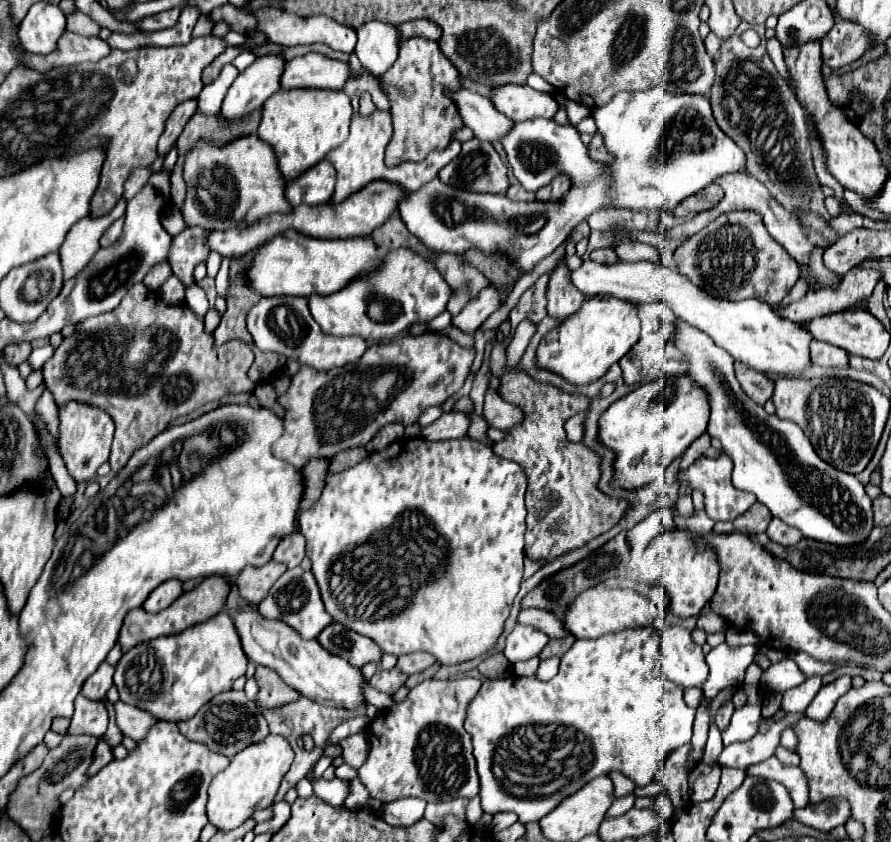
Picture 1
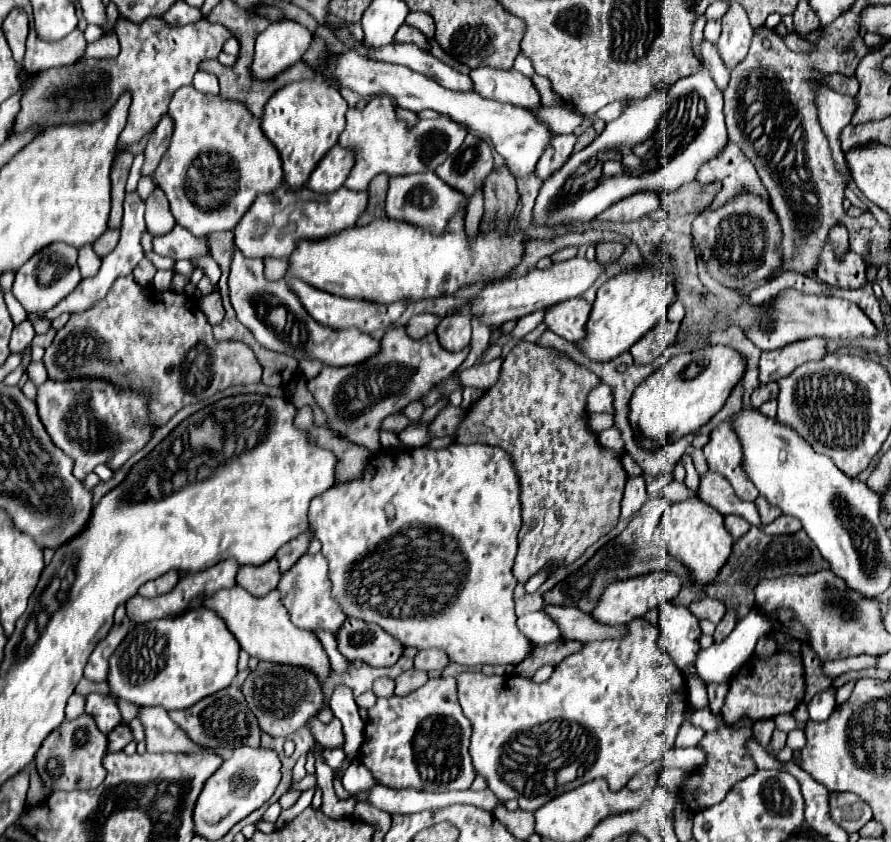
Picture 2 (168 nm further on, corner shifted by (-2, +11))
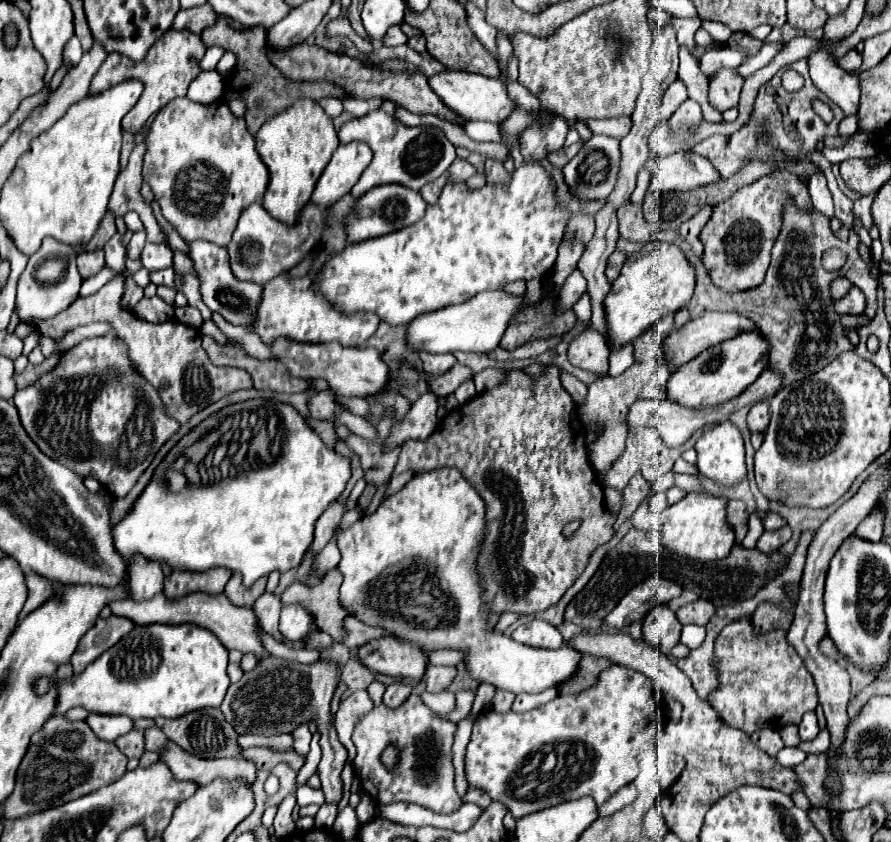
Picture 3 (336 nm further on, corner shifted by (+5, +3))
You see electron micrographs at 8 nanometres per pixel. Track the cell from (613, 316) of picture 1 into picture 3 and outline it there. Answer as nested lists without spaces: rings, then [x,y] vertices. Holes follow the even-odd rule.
[[[648,242],[638,252],[630,254],[620,276],[612,282],[612,288],[604,298],[604,320],[610,346],[622,348],[624,344],[634,342],[640,334],[652,328],[656,320],[684,308],[692,298],[694,286],[694,270],[678,246],[666,242]]]

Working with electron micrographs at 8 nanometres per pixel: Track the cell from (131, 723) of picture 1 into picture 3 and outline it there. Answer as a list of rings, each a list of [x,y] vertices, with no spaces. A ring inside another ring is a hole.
[[[168,740],[160,752],[160,762],[168,764],[176,780],[194,780],[200,786],[210,784],[214,778],[232,780],[234,776],[244,778],[246,782],[254,782],[256,764],[246,758],[218,758],[204,760],[184,752],[184,748],[176,748],[172,740]]]

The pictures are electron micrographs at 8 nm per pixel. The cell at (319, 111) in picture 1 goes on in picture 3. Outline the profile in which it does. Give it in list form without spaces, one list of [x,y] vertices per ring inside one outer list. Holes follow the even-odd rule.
[[[296,100],[296,104],[264,122],[256,132],[256,152],[270,170],[270,184],[262,200],[264,208],[280,222],[294,224],[336,148],[338,132],[316,100]]]

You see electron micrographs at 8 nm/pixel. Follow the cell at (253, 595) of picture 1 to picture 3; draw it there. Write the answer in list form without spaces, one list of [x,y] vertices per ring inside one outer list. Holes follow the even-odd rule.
[[[236,572],[236,574],[232,574],[232,578],[228,580],[228,584],[226,584],[226,588],[224,588],[224,594],[230,598],[230,602],[232,604],[236,604],[236,606],[254,606],[254,602],[264,594],[264,590],[266,590],[266,576],[264,578],[260,578],[254,586],[250,586],[250,588],[244,588],[244,584],[242,584],[242,576]]]

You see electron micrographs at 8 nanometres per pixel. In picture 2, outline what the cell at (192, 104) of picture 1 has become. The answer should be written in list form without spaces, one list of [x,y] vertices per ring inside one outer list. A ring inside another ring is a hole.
[[[163,116],[161,122],[157,124],[155,132],[149,136],[149,142],[145,146],[145,152],[143,152],[145,154],[145,164],[141,168],[141,176],[153,174],[153,170],[157,168],[163,152],[167,150],[169,138],[171,138],[171,118]]]

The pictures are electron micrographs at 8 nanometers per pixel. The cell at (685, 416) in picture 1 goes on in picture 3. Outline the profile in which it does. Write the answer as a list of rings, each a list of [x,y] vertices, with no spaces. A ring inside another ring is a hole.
[[[744,332],[742,336],[704,350],[694,360],[674,370],[666,382],[666,398],[684,408],[720,406],[736,398],[756,380],[756,376],[760,376],[760,372],[768,364],[768,354],[770,346],[764,336],[758,336],[756,332]]]

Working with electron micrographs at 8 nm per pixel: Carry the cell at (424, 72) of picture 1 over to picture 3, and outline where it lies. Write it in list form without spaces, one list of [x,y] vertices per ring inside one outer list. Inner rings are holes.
[[[392,26],[388,32],[386,32],[386,36],[384,36],[384,44],[386,46],[398,46],[398,44],[406,44],[406,36],[404,36],[404,32],[400,30],[400,26]]]

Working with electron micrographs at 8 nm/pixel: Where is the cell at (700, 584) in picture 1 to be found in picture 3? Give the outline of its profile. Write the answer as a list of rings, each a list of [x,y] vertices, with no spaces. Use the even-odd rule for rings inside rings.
[[[686,494],[662,512],[662,544],[690,560],[722,560],[734,546],[734,532],[726,522],[726,500],[712,494]]]

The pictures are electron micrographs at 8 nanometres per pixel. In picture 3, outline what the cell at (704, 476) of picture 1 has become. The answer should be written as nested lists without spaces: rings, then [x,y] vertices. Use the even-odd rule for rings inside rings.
[[[732,422],[716,424],[698,442],[698,472],[720,486],[738,486],[746,478],[744,442]]]

